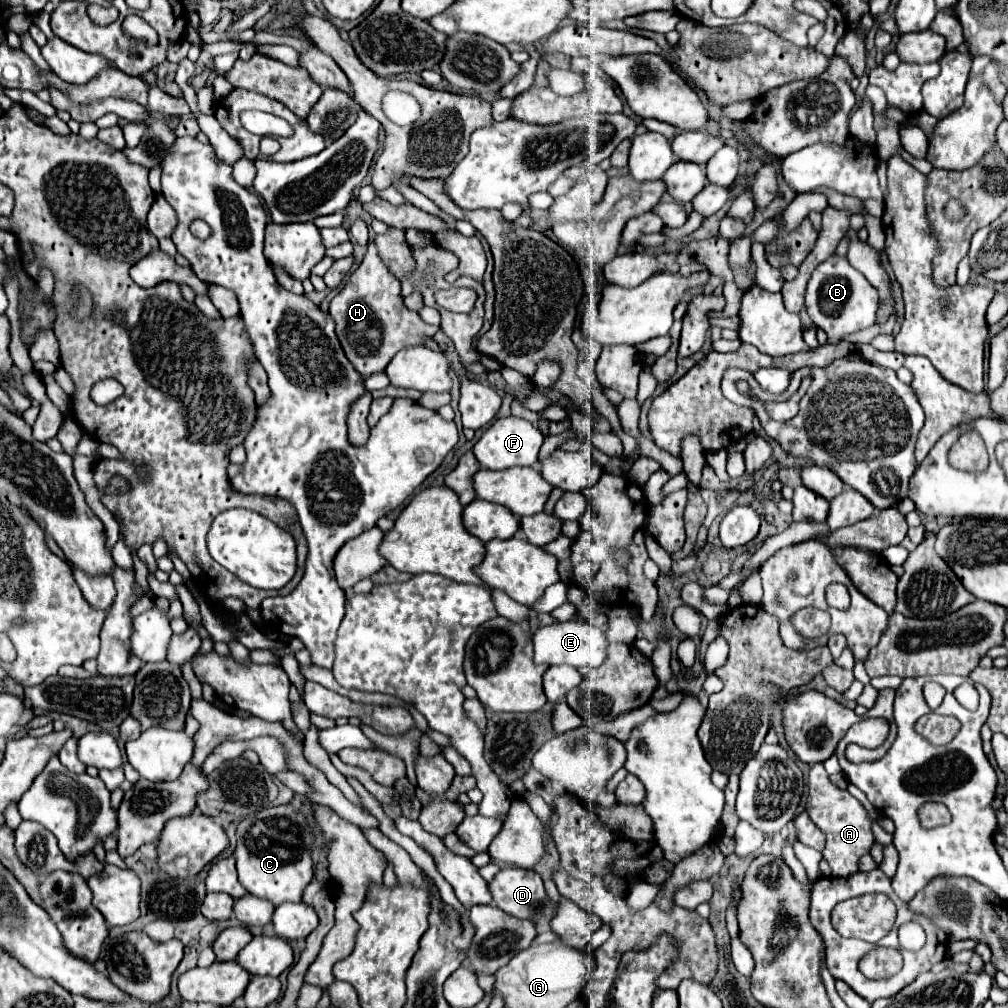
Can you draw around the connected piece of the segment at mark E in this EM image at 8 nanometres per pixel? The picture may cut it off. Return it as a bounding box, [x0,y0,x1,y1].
[533,620,607,668]

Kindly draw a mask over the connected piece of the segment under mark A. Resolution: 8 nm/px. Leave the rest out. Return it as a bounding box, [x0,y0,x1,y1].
[807,764,875,878]

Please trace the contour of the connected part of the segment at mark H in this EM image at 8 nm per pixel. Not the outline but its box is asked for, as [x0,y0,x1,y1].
[329,242,439,378]

